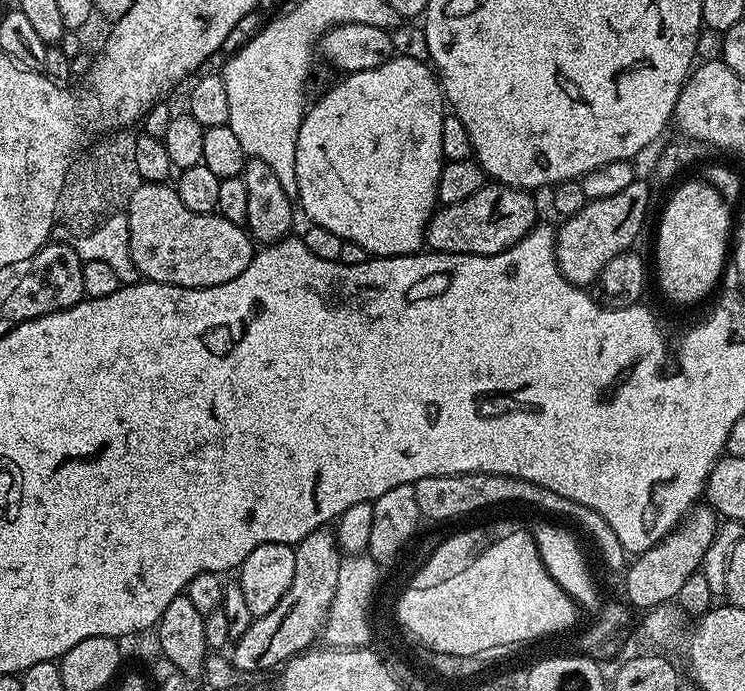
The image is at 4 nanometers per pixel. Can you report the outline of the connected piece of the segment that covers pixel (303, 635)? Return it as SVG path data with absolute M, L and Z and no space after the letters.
M325 526L306 534L295 549L294 579L290 582L290 590L282 594L282 602L278 602L270 614L255 617L250 630L235 641L236 649L235 644L231 649L232 665L242 674L264 672L267 668L279 669L293 656L311 649L321 635L330 602L334 602L334 590L338 590L338 570L342 559L340 545L336 542L335 531Z

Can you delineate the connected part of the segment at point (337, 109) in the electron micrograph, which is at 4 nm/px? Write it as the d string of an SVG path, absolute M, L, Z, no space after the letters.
M393 55L382 66L374 70L362 70L345 75L325 96L311 101L305 111L304 121L298 130L298 154L296 155L296 169L298 170L298 204L304 207L312 224L330 230L330 234L338 234L350 243L357 243L366 250L369 257L383 258L385 256L410 256L425 247L424 230L428 227L428 220L438 207L438 174L442 174L442 166L446 163L442 150L442 126L446 115L446 101L440 87L439 79L431 67L423 60Z

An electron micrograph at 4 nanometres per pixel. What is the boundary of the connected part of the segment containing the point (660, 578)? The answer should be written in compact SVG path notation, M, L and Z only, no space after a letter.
M706 504L696 505L666 538L660 540L650 550L639 553L625 571L624 588L627 601L635 608L651 610L671 603L679 595L688 577L695 575L703 565L706 550L719 528L717 513Z

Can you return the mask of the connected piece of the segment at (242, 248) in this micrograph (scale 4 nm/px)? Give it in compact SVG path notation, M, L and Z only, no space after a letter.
M142 182L134 190L126 211L130 258L144 280L183 288L209 288L238 278L250 266L254 255L251 235L225 216L186 210L171 183Z

